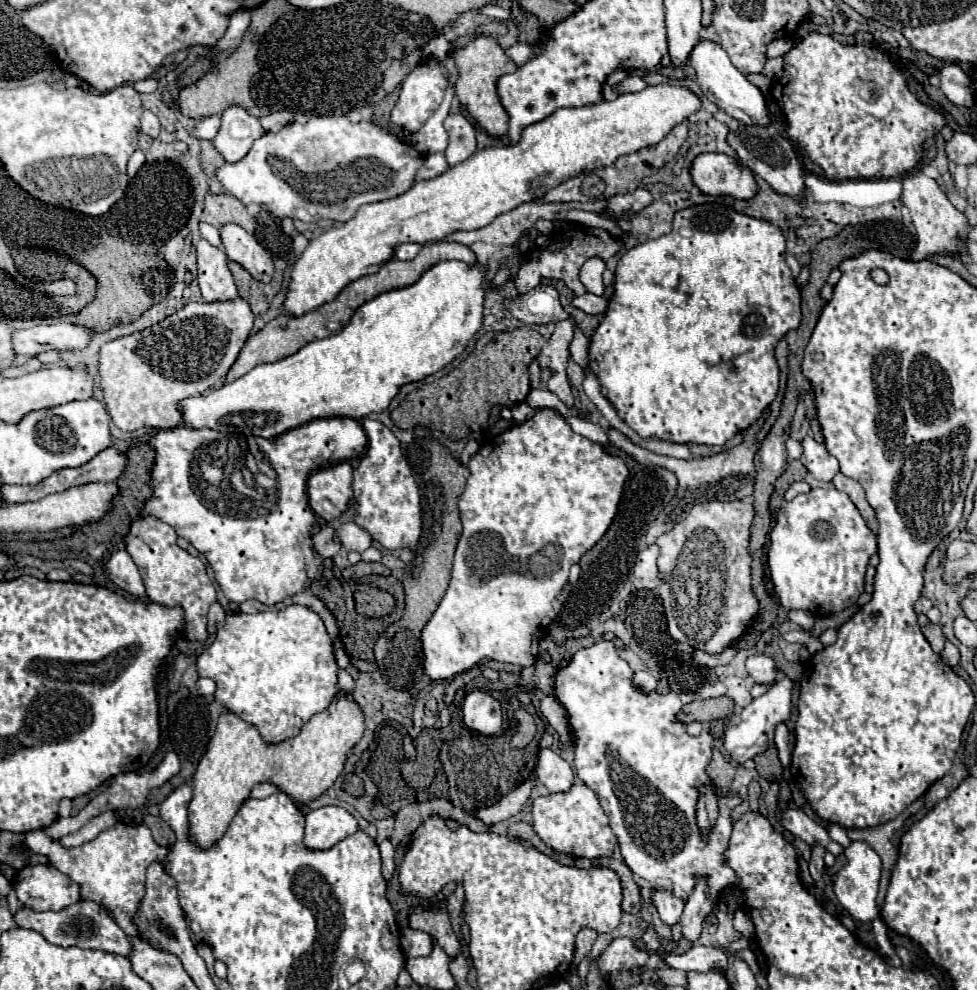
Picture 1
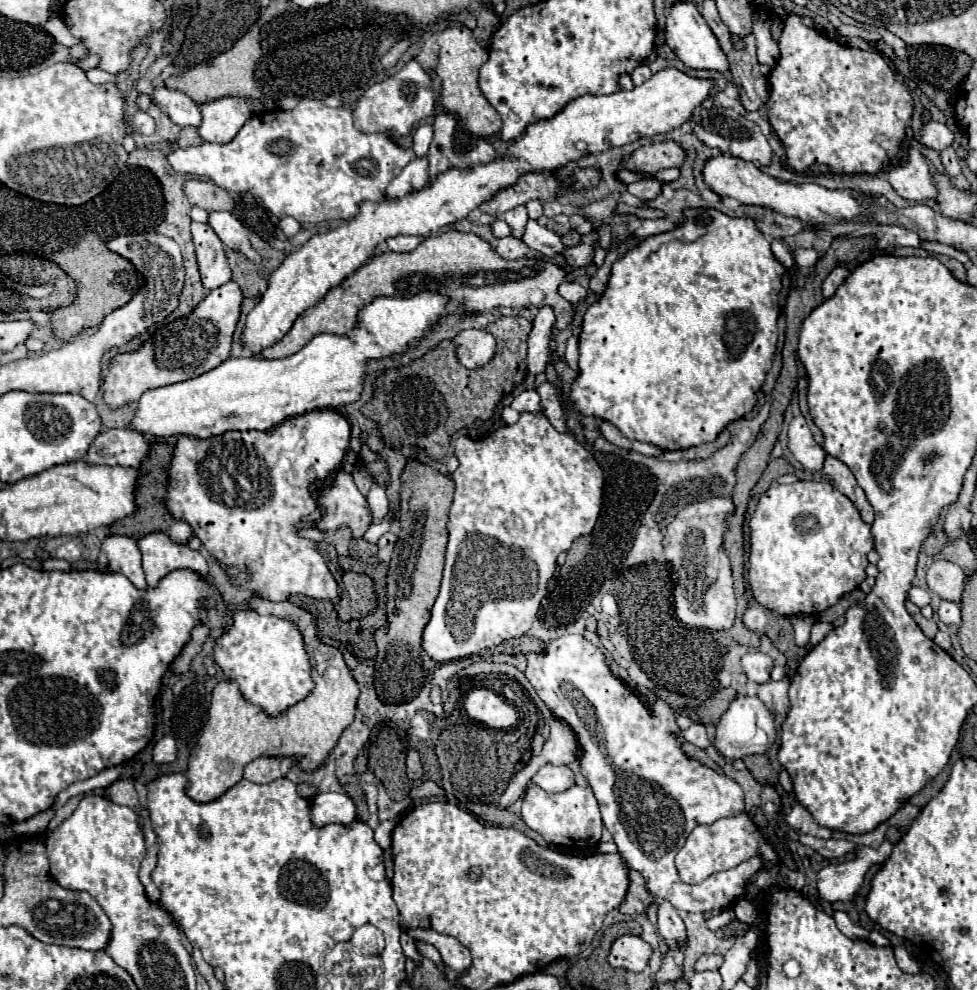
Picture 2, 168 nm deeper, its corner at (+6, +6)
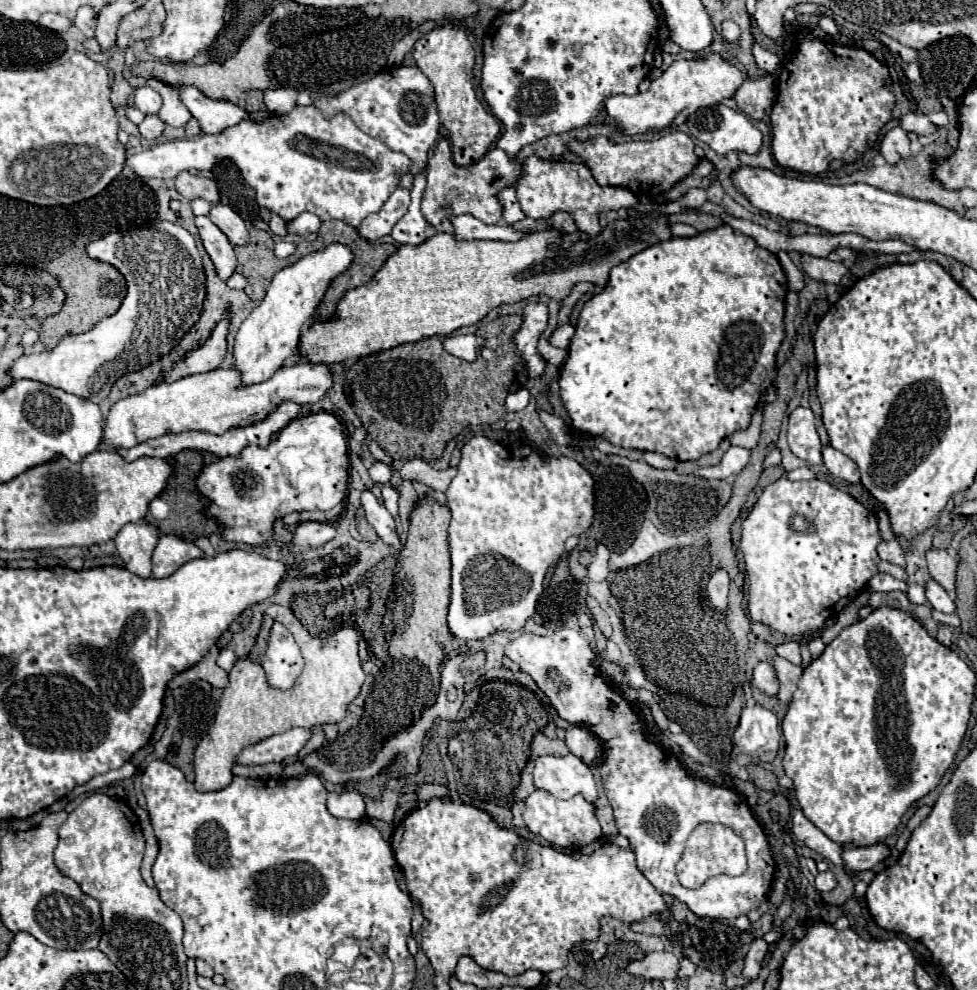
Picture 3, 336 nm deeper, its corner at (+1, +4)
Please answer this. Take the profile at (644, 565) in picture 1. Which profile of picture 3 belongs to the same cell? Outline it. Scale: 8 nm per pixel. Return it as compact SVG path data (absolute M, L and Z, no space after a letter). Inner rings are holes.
M645 520L635 542L623 554L611 554L609 568L623 570L629 566L637 566L637 564L649 560L651 556L667 552L671 548L677 548L677 538L661 534L649 520Z

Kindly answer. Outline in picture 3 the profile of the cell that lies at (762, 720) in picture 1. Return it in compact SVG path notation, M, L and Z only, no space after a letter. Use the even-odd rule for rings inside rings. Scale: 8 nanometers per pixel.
M749 704L741 712L741 720L733 732L733 744L761 762L773 762L779 750L781 732L779 732L779 720L777 716L759 706Z

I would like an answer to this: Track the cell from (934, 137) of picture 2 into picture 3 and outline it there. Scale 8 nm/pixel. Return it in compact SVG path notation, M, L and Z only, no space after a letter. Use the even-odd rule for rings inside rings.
M907 114L901 118L901 128L905 132L915 132L917 136L929 136L937 132L937 126L925 114Z

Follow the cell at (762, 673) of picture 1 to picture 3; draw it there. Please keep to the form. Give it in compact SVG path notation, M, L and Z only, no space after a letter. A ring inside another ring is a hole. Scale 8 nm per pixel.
M759 662L753 668L753 686L763 690L767 696L777 696L779 682L777 682L775 668L769 662Z

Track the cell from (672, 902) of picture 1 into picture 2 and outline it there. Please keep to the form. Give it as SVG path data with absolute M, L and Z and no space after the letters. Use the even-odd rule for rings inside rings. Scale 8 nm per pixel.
M660 902L658 906L658 932L670 950L678 950L686 942L684 922L670 902Z

